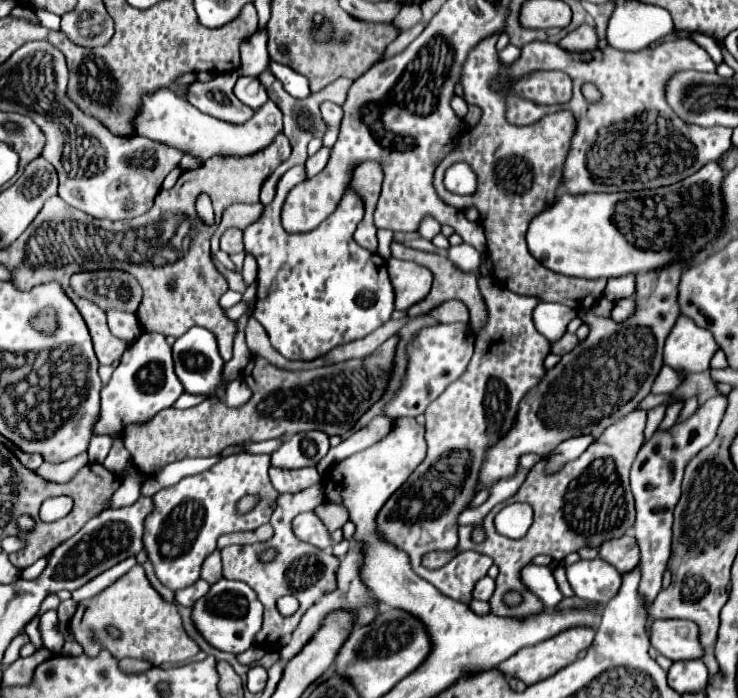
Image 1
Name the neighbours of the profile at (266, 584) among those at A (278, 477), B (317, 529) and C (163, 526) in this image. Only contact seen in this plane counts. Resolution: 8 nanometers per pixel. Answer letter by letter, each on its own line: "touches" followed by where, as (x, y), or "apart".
A: touches (302, 490)
B: touches (301, 539)
C: touches (274, 508)

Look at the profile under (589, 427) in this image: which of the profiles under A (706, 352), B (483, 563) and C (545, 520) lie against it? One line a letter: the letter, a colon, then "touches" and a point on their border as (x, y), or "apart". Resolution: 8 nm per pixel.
A: touches (665, 340)
B: touches (509, 429)
C: touches (616, 422)

